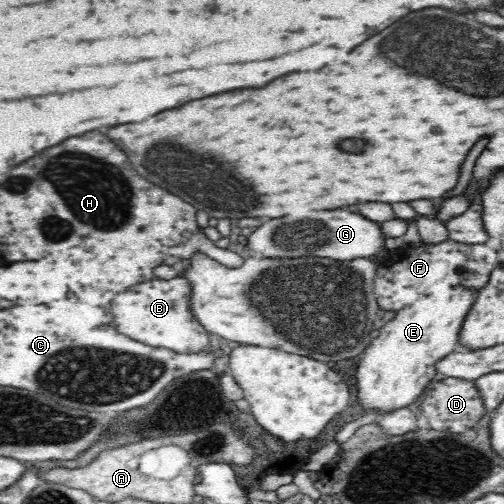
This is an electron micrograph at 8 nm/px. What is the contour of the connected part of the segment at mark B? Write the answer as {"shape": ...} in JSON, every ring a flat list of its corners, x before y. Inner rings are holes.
{"shape":[[182,276,169,280,155,278,118,294,108,309,109,323,122,334,148,346,182,355,199,354,208,349,210,336,191,316,187,308,188,299,189,286]]}

